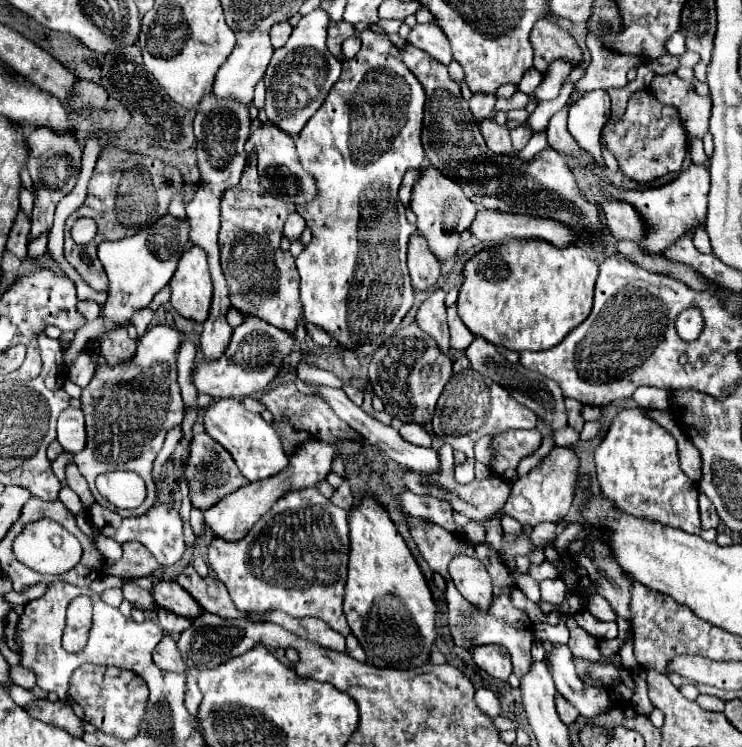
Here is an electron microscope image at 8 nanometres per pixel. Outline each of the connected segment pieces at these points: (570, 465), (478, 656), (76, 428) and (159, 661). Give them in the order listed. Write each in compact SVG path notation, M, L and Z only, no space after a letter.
M555 446L539 462L539 466L535 466L527 476L513 482L511 494L509 494L509 500L503 508L503 512L513 516L515 520L519 520L521 524L529 524L529 526L537 526L541 522L559 524L565 518L565 514L573 502L573 496L575 496L577 464L579 464L577 456L571 450Z
M497 644L477 646L473 650L473 660L491 678L507 680L507 676L511 674L511 658L503 646L497 646Z
M65 408L59 414L57 442L65 452L79 452L85 446L85 422L79 408Z
M167 634L163 636L163 640L153 650L153 660L163 670L171 670L171 672L179 672L179 674L187 672L187 664L185 664L185 660L177 648L177 640L173 640Z

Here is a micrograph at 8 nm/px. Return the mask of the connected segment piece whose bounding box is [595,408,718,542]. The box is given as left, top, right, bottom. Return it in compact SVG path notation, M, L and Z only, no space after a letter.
M641 408L621 410L615 416L605 440L595 450L595 466L603 496L613 500L621 512L681 528L709 542L716 541L717 530L701 528L697 504L699 492L679 468L677 440L663 426L649 420Z

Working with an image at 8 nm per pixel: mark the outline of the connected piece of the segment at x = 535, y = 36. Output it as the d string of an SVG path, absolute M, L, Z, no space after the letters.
M539 20L533 26L531 44L535 50L535 68L541 74L545 74L555 60L571 62L573 66L583 64L583 50L577 46L575 38L549 20Z

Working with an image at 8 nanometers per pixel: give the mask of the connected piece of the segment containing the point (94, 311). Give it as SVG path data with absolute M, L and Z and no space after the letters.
M91 299L78 301L77 310L87 318L87 320L95 320L99 316L99 304Z

